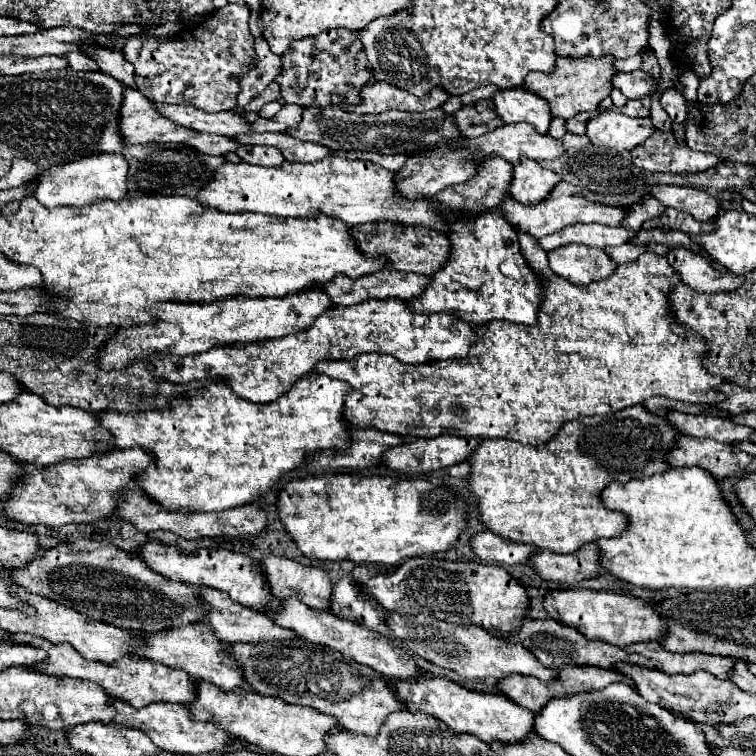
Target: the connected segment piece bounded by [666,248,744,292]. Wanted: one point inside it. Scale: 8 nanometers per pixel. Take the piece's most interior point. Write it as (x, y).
(695, 271)

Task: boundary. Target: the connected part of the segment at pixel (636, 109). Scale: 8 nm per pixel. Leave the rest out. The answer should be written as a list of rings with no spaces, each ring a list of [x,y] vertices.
[[[628,100],[628,104],[624,106],[624,108],[614,108],[612,106],[612,110],[618,110],[618,112],[624,112],[624,114],[628,114],[628,116],[650,116],[650,110],[640,102],[640,100]]]

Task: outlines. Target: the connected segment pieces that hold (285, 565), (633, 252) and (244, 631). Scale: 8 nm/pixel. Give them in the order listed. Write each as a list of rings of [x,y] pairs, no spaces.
[[[266,556],[260,564],[276,598],[284,600],[294,596],[310,608],[330,610],[332,582],[328,572],[280,556]]]
[[[622,244],[618,248],[604,248],[604,252],[610,256],[610,260],[614,260],[616,264],[626,264],[636,260],[642,252],[646,252],[646,246],[638,246],[638,244]]]
[[[204,588],[200,590],[200,598],[210,604],[210,612],[208,612],[208,624],[214,628],[216,636],[224,642],[230,640],[230,644],[242,642],[242,644],[256,644],[256,642],[270,642],[270,640],[290,640],[290,638],[298,638],[296,632],[278,626],[270,616],[266,616],[264,612],[254,612],[252,608],[246,608],[234,600],[230,600],[230,596],[226,596],[224,592],[212,590],[212,588]]]

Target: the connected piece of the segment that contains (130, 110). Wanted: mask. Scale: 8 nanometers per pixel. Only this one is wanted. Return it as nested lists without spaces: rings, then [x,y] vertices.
[[[124,86],[122,96],[122,136],[126,146],[134,144],[166,144],[166,142],[186,142],[194,136],[194,130],[174,124],[172,120],[158,116],[154,112],[154,102],[142,96],[136,88]]]

